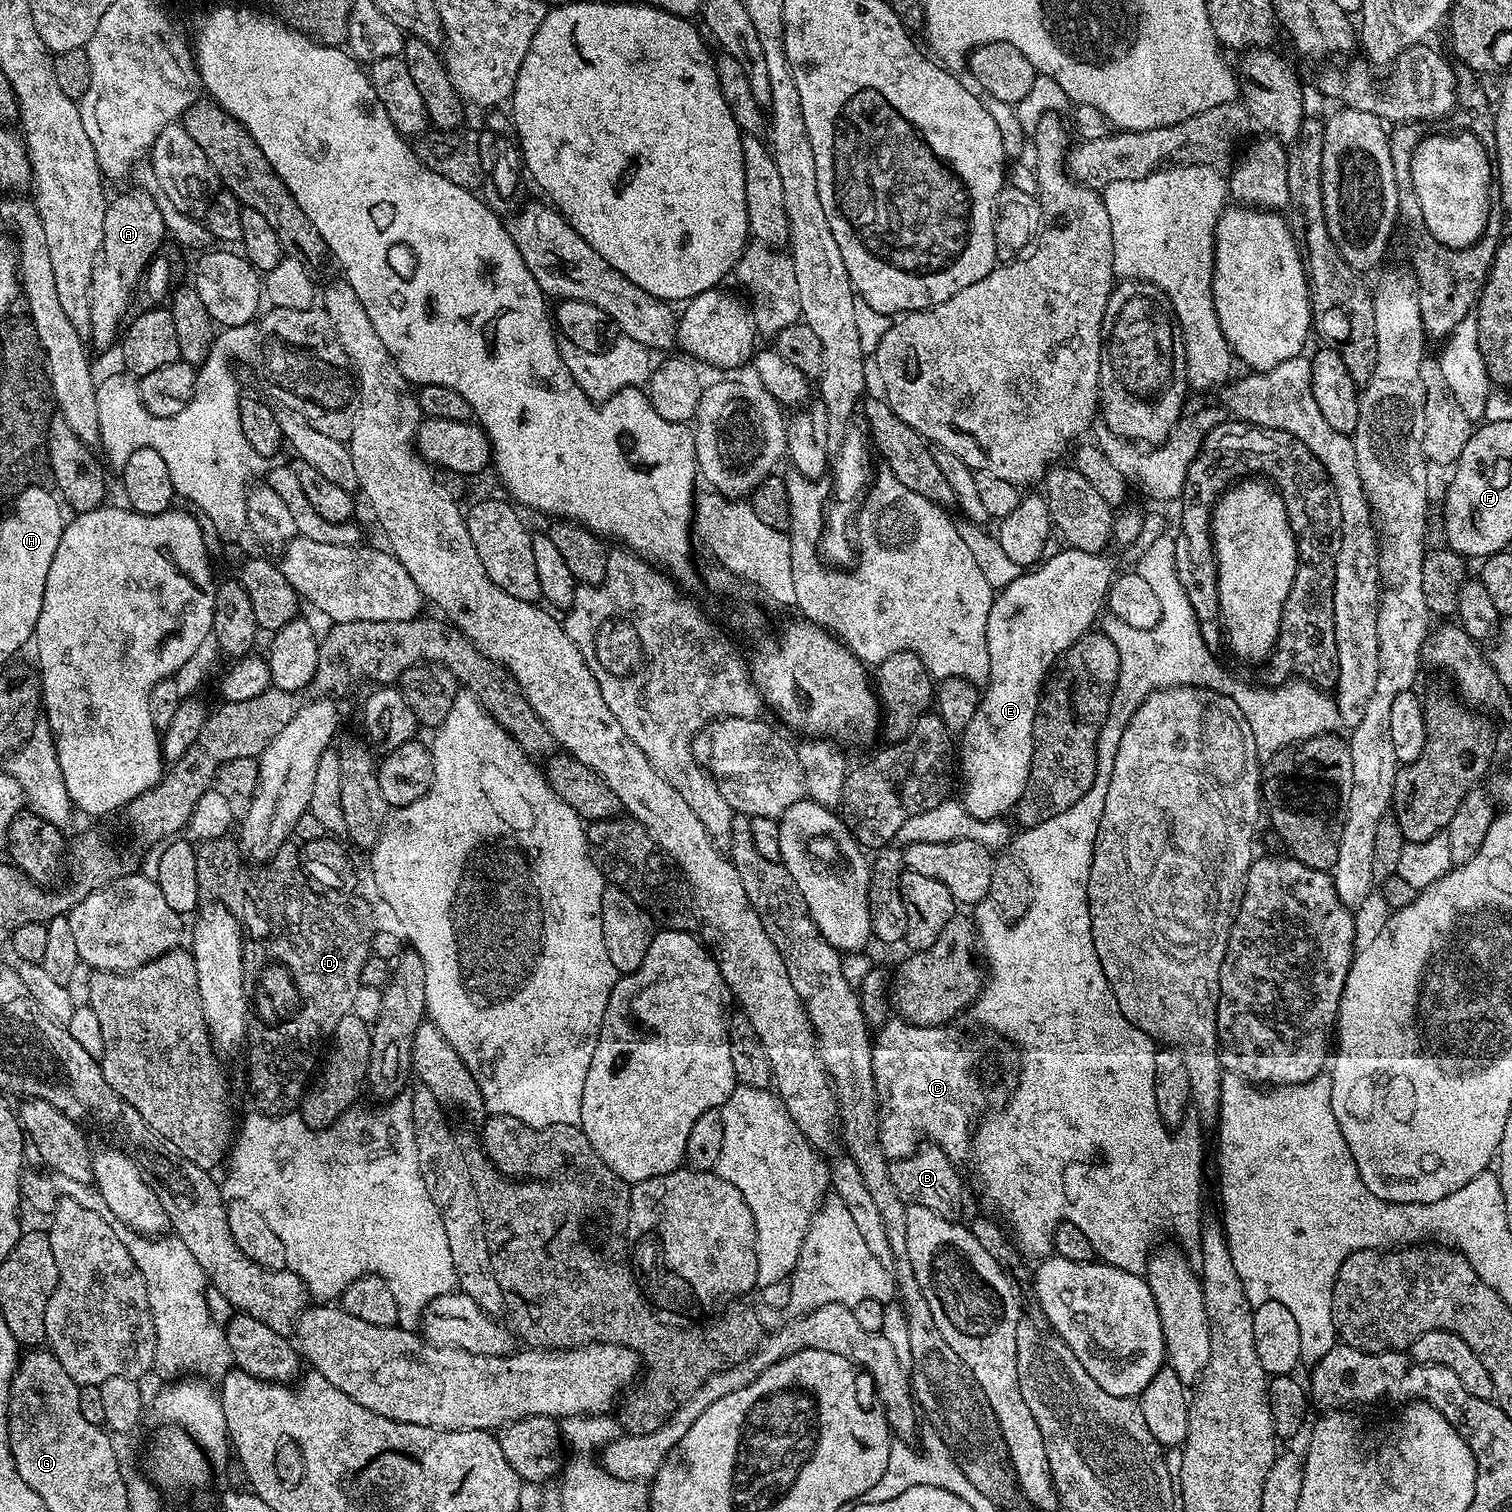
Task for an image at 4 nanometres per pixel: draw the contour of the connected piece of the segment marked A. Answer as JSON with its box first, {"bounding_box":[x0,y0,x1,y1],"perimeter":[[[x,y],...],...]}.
{"bounding_box":[90,186,165,348],"perimeter":[[[133,186],[129,192],[120,192],[109,199],[102,234],[102,250],[90,286],[91,343],[96,343],[100,348],[110,347],[115,340],[117,343],[118,333],[122,328],[120,316],[129,315],[128,307],[132,304],[132,295],[138,292],[144,273],[148,271],[149,262],[165,240],[162,210],[158,210],[153,193]]]}

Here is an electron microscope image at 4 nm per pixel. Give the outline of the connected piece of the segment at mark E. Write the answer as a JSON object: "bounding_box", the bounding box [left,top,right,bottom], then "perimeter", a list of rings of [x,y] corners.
{"bounding_box":[958,547,1114,820],"perimeter":[[[1065,547],[1039,566],[1025,571],[1014,582],[999,589],[993,599],[990,618],[986,622],[986,646],[990,650],[990,674],[980,697],[978,710],[970,718],[970,726],[958,736],[958,768],[964,771],[962,803],[974,818],[998,820],[1015,809],[1026,790],[1032,765],[1032,735],[1034,718],[1040,705],[1040,694],[1048,673],[1067,648],[1078,638],[1093,631],[1096,619],[1106,608],[1108,589],[1112,586],[1114,571],[1107,555]]]}

